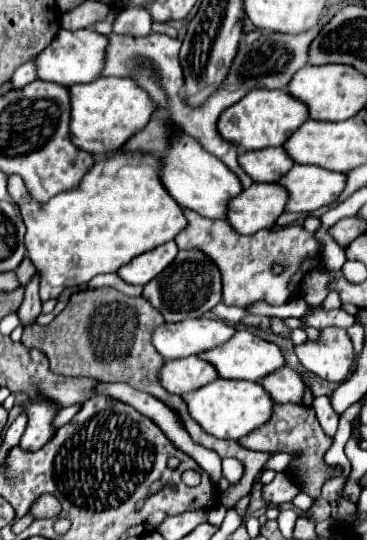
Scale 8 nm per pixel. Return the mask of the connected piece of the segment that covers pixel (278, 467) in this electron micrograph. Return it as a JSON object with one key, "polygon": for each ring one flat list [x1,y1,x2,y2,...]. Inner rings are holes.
{"polygon":[[273,454,267,462,265,462,265,466,261,468,261,472,255,476,257,480,261,478,261,474,265,472,265,470,275,470,275,472,281,472,283,468,287,468,287,462,291,462,291,458,293,456,289,456,289,454]]}

